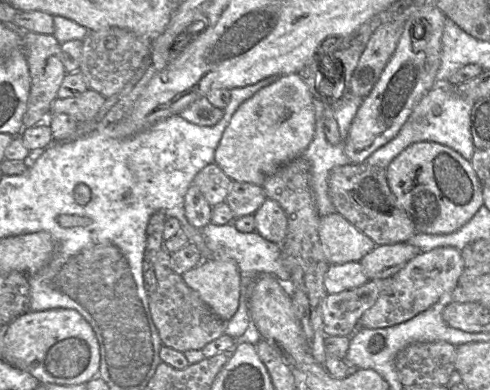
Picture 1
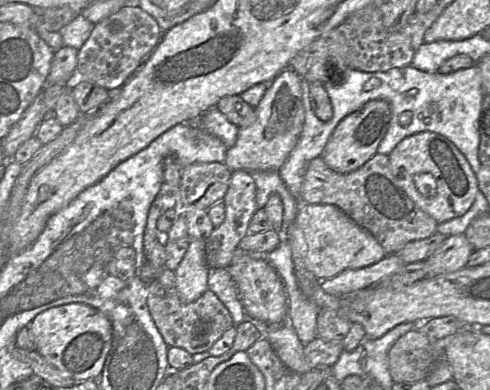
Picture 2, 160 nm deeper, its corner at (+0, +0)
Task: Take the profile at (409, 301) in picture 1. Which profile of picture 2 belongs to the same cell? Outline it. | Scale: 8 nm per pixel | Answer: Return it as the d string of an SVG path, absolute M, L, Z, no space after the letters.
M465 234L448 236L442 245L425 260L425 277L431 278L464 268L473 252L474 249Z

